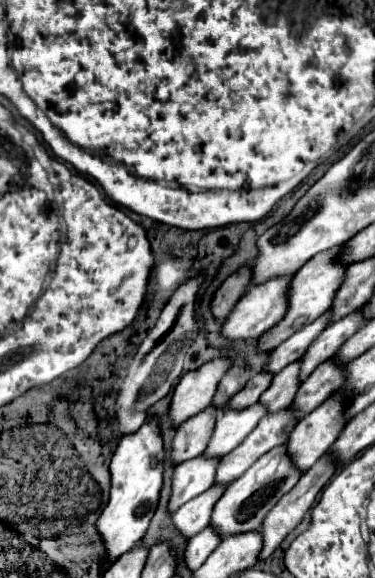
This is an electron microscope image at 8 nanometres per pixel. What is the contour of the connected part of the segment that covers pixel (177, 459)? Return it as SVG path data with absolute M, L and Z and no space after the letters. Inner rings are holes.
M210 405L204 411L192 415L188 421L184 421L178 427L176 437L172 441L174 463L182 463L186 459L192 459L192 457L204 453L204 449L208 447L208 441L214 433L216 419L218 419L218 407Z

